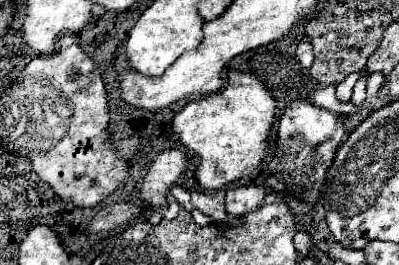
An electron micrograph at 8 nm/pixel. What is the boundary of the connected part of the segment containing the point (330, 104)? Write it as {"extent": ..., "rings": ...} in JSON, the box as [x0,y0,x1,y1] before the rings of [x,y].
{"extent":[308,86,364,114],"rings":[[[314,86],[314,90],[310,90],[308,96],[310,96],[310,102],[312,102],[312,104],[316,104],[316,106],[320,106],[320,108],[326,108],[326,110],[330,110],[330,112],[336,112],[336,114],[350,114],[350,112],[358,114],[360,108],[364,106],[364,104],[354,106],[352,102],[342,104],[342,102],[336,98],[336,94],[334,94],[334,86],[328,86],[328,88]]]}

